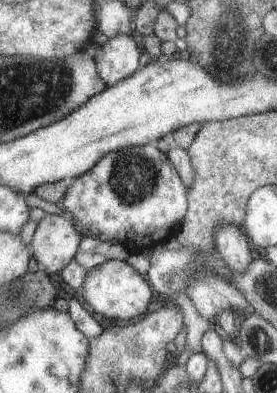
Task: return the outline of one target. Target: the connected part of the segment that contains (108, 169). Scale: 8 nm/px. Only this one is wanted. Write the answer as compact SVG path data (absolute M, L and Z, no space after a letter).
M151 143L142 147L122 148L104 156L89 172L73 180L66 195L56 205L65 212L69 211L69 218L83 237L115 240L127 248L135 244L135 248L151 248L151 252L179 234L189 210L189 190L169 157Z

